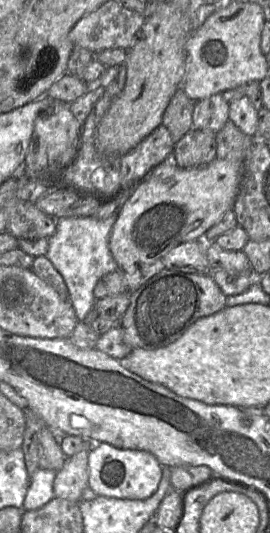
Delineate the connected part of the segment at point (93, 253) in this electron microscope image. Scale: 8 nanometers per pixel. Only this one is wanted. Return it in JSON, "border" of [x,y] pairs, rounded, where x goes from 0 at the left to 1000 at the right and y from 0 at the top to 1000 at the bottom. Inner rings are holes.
{"border":[[[433,390],[426,400],[385,413],[352,405],[226,405],[211,409],[207,435],[178,447],[170,484],[237,522],[256,546],[256,565],[289,604],[307,602],[352,576],[359,563],[348,555],[348,540],[363,525],[381,516],[437,507],[437,495],[404,465],[404,445],[444,396],[448,390]]]}

